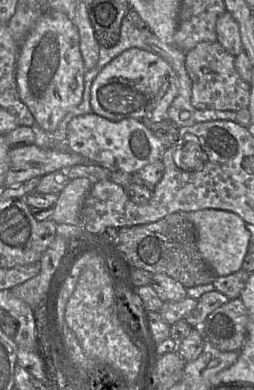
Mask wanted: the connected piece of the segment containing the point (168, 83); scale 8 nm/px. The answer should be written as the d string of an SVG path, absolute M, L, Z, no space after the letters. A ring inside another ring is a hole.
M130 48L108 63L95 77L91 86L92 111L110 121L126 118L149 119L160 122L167 118L167 110L177 95L177 76L159 55Z

